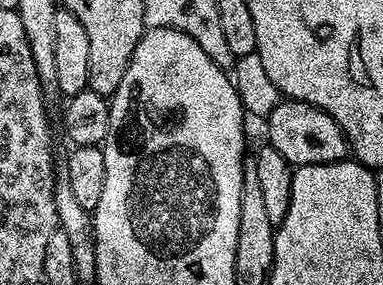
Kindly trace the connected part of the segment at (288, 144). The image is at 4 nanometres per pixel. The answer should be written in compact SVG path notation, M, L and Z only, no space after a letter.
M282 98L271 109L271 113L264 120L265 131L269 134L268 146L277 150L294 168L303 165L323 165L324 163L338 163L350 154L349 142L345 140L345 135L341 131L340 125L332 119L326 111L319 109L310 103L304 103L298 99Z

